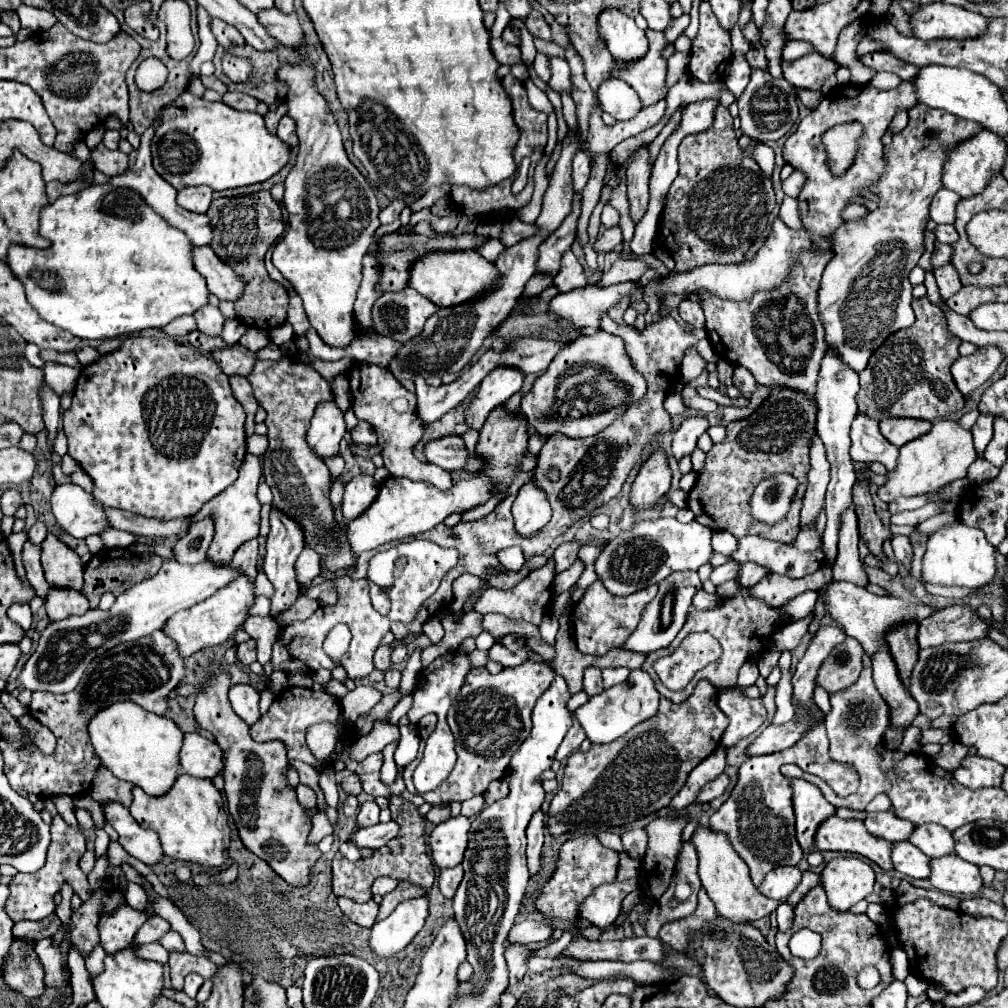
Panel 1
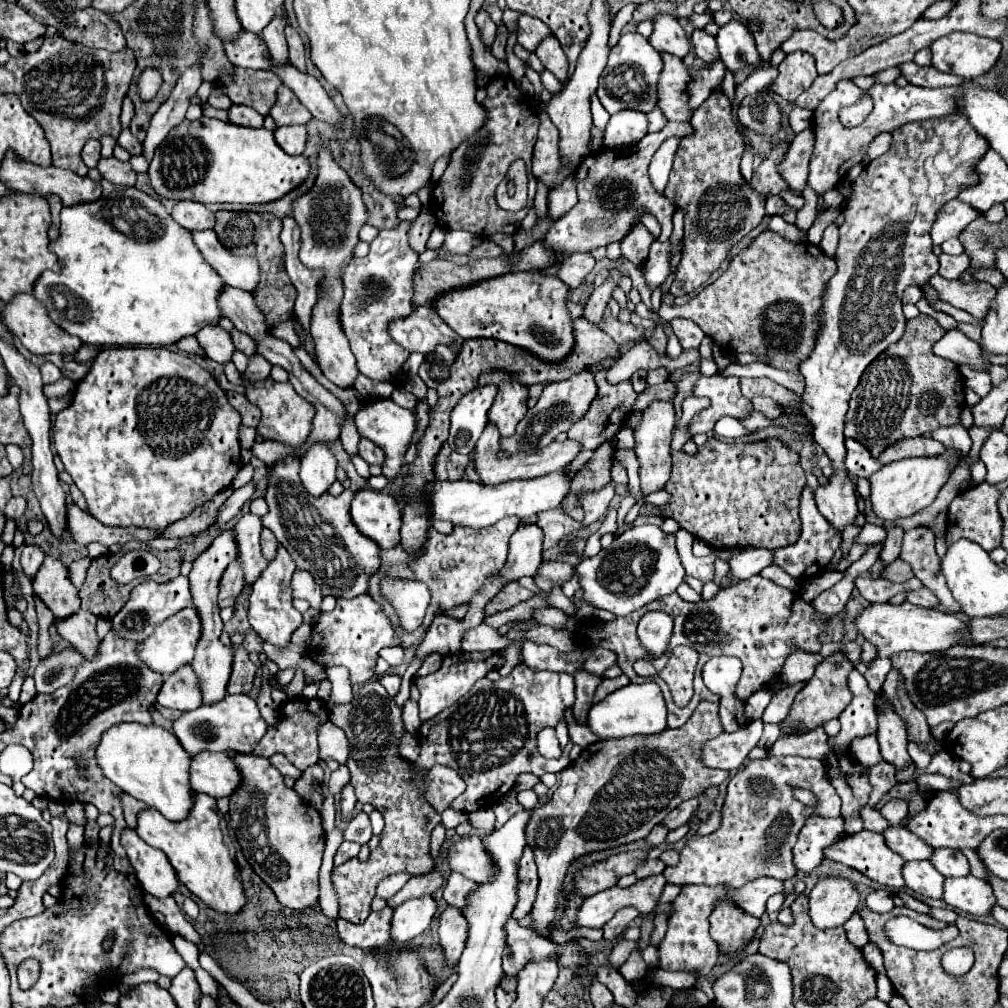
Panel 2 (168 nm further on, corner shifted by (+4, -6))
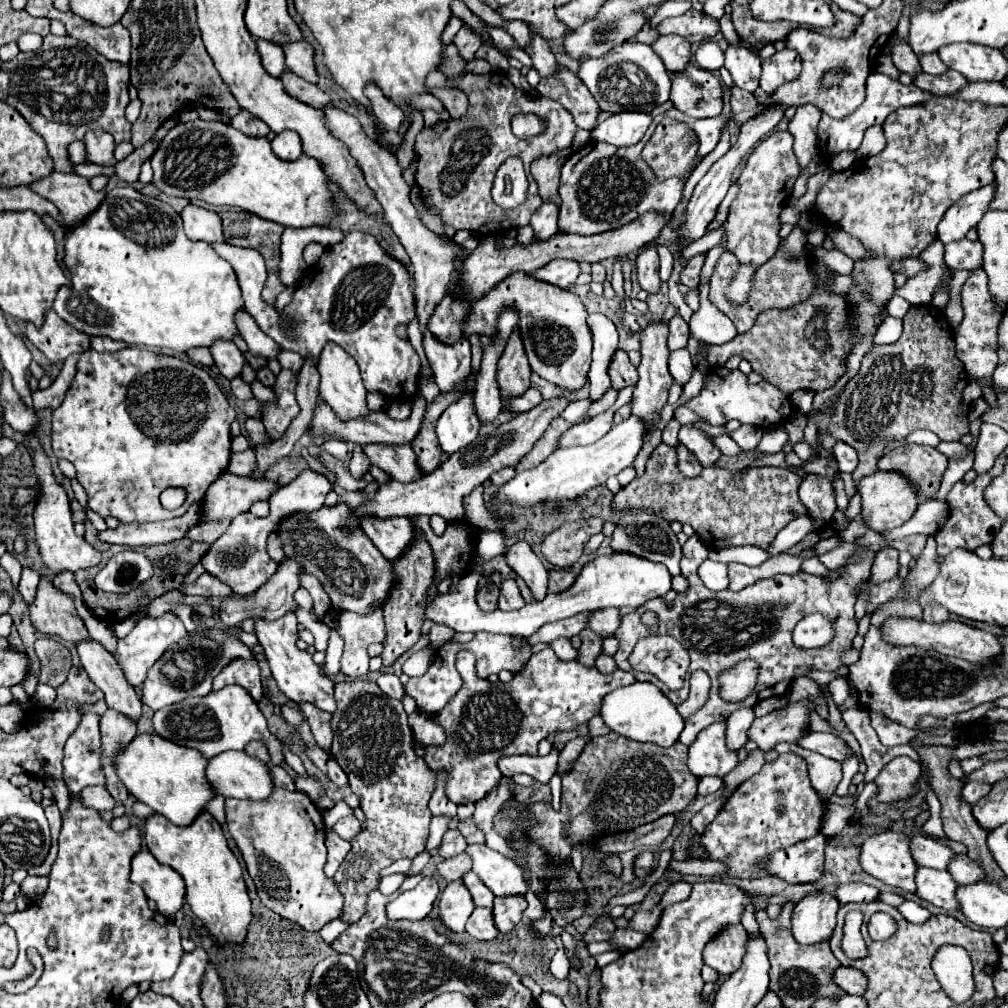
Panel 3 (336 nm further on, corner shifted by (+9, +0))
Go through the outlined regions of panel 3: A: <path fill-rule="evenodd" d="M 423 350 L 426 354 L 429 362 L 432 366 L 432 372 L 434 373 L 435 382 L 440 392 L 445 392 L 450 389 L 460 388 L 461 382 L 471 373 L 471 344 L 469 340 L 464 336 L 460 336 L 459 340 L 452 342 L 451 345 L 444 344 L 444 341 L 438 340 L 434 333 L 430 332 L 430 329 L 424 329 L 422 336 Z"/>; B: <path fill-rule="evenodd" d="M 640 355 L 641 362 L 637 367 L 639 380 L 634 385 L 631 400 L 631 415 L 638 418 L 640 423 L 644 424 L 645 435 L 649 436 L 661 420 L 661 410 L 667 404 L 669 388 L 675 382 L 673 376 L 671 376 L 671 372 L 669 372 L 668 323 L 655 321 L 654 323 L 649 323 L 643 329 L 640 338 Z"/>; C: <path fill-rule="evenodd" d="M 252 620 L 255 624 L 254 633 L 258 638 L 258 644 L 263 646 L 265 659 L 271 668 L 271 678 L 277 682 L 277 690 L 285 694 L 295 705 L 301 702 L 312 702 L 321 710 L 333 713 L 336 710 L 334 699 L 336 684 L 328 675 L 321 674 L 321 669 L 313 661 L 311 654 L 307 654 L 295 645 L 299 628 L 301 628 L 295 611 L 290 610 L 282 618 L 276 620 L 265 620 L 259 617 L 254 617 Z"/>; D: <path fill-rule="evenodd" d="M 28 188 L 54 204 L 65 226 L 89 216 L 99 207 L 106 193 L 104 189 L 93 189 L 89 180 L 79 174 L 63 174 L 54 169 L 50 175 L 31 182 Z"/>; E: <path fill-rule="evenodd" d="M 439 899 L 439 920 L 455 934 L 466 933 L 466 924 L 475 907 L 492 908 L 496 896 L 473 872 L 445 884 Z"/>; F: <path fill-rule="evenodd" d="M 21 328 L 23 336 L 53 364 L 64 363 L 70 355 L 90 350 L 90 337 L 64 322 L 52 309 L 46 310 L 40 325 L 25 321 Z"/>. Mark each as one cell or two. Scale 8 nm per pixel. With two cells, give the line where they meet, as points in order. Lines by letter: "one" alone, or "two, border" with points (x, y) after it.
A: one
B: one
C: one
D: one
E: two, border (460, 878), (468, 892), (476, 906)
F: one

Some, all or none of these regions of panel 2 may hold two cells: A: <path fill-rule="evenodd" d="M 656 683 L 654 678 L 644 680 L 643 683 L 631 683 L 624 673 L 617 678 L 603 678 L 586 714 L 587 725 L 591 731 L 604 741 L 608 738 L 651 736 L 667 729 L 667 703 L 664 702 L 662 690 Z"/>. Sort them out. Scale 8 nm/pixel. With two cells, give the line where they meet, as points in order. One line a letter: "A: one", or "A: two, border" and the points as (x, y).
A: two, border (631, 683), (615, 689), (591, 705)

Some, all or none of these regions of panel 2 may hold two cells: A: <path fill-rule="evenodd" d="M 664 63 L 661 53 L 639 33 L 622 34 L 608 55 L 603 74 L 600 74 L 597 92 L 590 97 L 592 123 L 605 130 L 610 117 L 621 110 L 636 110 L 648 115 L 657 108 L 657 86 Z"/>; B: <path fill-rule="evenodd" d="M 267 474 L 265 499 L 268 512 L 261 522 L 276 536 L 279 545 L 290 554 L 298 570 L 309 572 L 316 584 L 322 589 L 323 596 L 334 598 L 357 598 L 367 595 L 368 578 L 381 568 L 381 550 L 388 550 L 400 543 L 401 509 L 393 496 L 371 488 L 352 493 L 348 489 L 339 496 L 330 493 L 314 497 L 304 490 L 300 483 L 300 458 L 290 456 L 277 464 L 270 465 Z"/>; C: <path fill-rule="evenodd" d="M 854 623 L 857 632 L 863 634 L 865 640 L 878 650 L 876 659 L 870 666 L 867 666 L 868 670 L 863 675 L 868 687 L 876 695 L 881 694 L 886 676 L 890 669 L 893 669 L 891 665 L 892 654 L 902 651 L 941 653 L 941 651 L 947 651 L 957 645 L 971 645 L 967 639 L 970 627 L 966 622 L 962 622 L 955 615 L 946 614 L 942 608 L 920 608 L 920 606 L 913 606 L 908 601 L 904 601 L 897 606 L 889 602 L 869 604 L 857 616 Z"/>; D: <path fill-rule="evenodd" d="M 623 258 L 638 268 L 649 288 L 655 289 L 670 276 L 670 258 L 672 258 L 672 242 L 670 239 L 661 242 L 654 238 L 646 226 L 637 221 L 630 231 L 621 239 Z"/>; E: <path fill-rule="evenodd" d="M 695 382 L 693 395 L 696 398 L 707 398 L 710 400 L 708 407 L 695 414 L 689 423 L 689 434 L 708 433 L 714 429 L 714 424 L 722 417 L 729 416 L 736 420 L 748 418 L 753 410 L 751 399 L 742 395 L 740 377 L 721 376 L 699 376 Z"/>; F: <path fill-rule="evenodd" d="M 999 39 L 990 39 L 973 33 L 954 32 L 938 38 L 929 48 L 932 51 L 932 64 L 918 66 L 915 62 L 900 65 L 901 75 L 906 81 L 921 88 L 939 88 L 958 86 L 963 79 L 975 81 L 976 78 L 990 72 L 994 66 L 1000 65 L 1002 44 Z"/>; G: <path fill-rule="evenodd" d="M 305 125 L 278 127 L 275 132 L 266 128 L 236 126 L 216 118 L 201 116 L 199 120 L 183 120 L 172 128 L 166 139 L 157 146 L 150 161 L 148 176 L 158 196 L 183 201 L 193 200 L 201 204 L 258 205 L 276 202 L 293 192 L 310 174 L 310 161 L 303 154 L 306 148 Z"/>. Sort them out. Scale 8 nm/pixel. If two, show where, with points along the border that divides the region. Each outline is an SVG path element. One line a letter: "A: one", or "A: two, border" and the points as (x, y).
A: two, border (597, 92), (596, 96), (599, 99), (599, 103), (610, 115)
B: two, border (353, 493), (348, 511), (352, 523), (381, 549)
C: one
D: two, border (655, 240), (648, 247), (647, 257), (639, 268)
E: one
F: two, border (931, 65), (942, 71), (955, 73), (962, 79)
G: two, border (273, 132), (274, 141), (277, 145), (288, 154), (301, 155)

